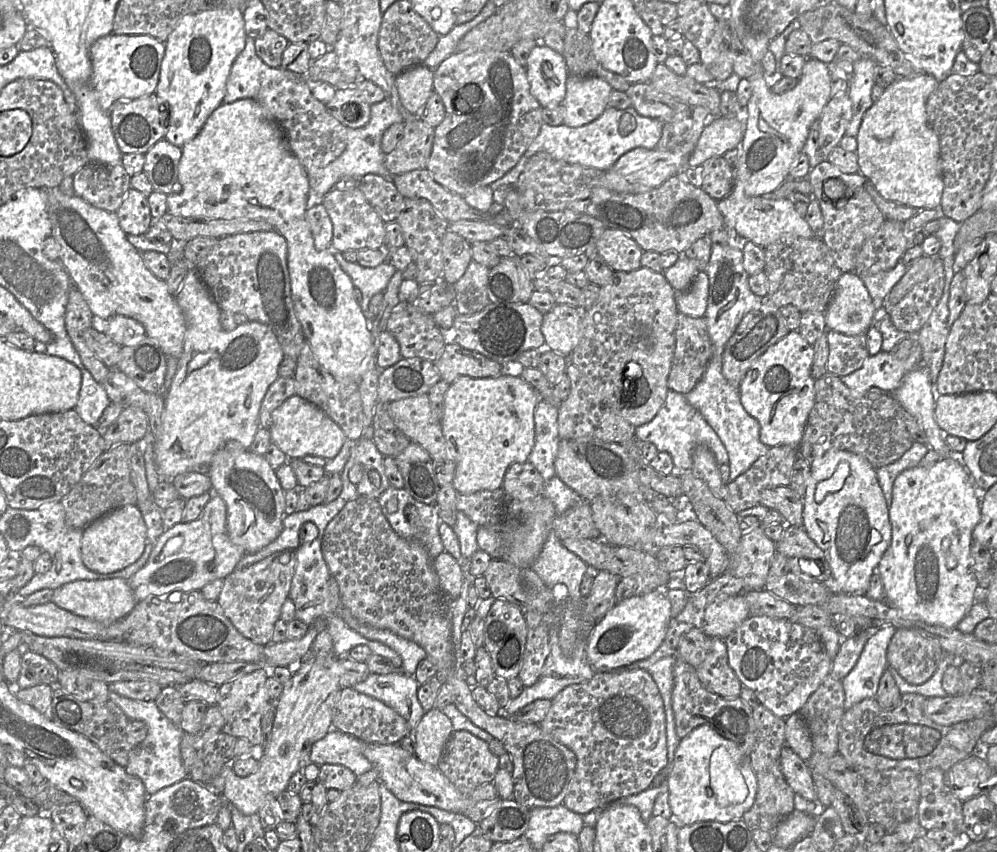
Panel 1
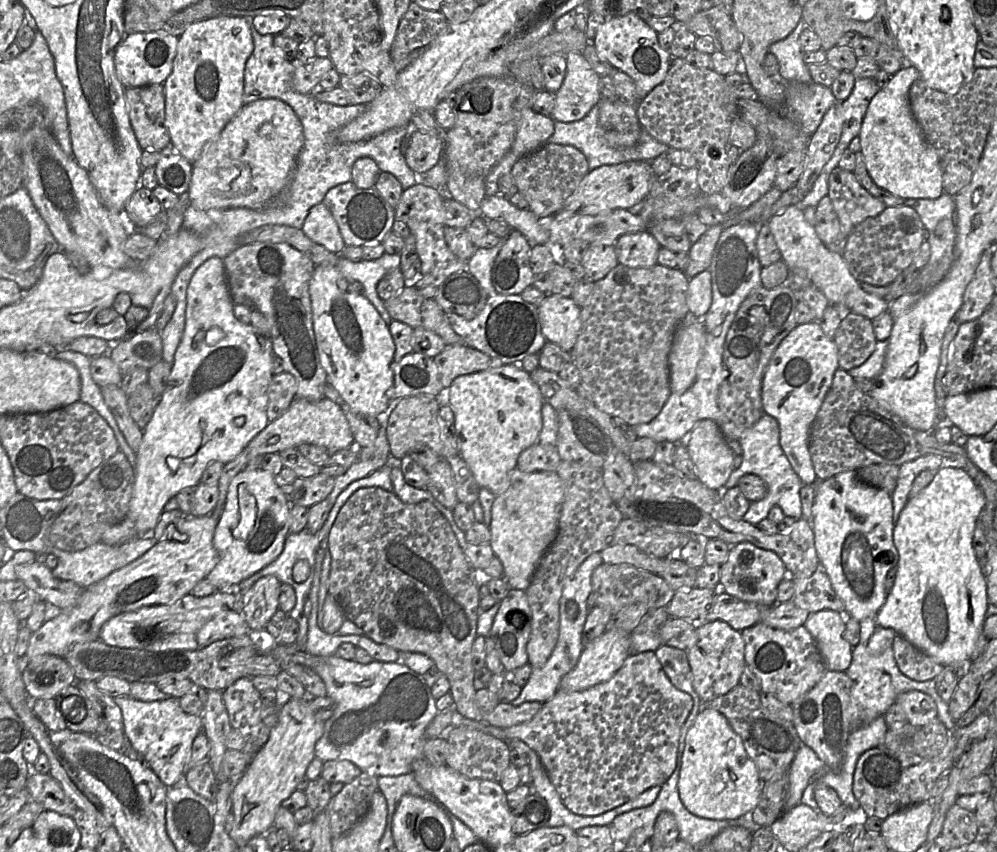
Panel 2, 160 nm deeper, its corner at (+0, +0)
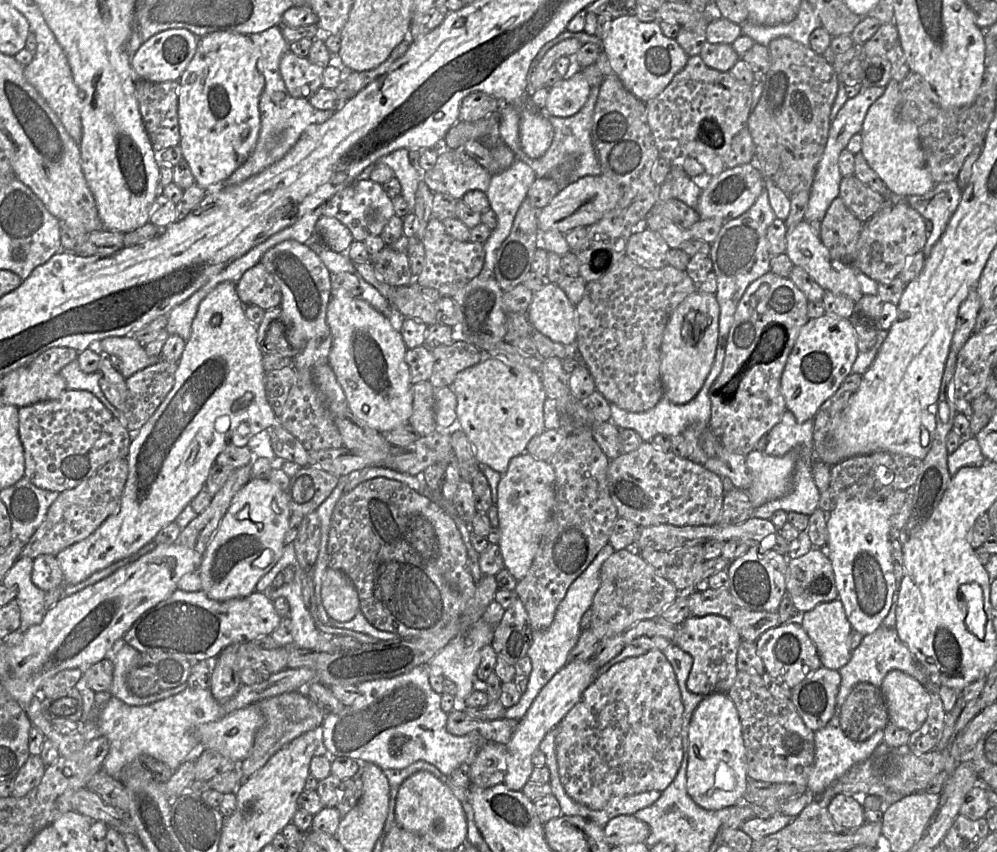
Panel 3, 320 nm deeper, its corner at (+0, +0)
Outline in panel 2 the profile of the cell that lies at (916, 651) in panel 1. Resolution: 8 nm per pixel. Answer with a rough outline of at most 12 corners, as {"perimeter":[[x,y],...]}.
{"perimeter":[[899,634],[892,649],[899,670],[931,680],[944,667]]}

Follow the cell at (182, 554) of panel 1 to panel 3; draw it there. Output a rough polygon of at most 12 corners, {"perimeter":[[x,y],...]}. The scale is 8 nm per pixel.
{"perimeter":[[159,544],[3,638],[25,709],[58,672],[108,658],[198,571]]}

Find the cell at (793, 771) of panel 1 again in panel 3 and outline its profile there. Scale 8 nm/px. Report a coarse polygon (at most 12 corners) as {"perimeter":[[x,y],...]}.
{"perimeter":[[837,794],[828,811],[851,829],[866,823],[861,797]]}

